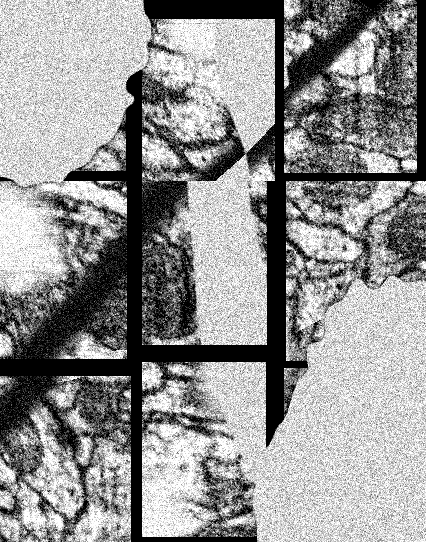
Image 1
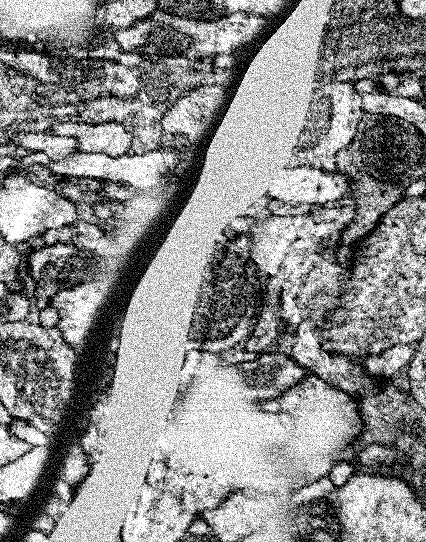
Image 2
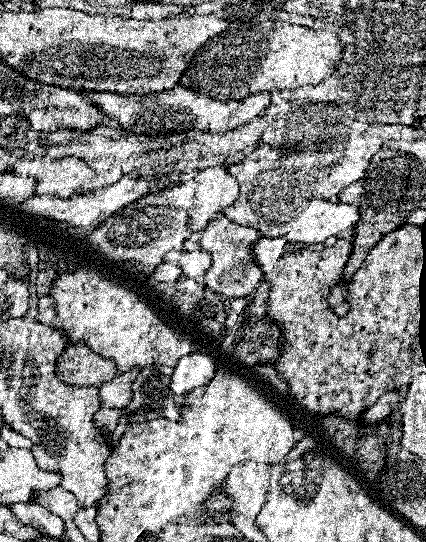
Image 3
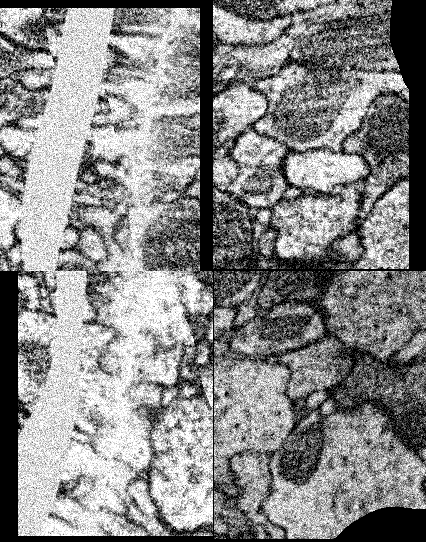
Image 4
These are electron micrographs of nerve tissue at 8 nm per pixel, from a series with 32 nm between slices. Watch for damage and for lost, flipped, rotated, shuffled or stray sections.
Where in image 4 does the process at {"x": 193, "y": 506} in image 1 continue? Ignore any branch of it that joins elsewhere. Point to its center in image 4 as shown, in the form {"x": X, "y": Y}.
{"x": 252, "y": 471}

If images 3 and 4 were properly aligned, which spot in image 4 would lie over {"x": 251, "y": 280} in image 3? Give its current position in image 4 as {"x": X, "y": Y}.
{"x": 274, "y": 193}

